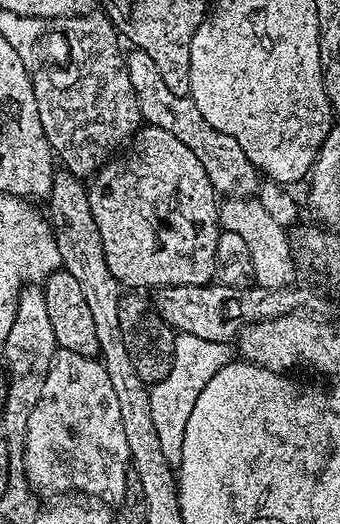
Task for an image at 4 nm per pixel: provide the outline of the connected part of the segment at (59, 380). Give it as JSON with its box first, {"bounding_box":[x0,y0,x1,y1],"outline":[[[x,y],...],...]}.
{"bounding_box":[24,350,130,505],"outline":[[[57,350],[56,356],[48,366],[48,372],[42,385],[42,393],[38,397],[38,405],[30,413],[26,421],[26,441],[24,442],[24,472],[28,474],[28,481],[37,492],[49,491],[52,495],[60,495],[63,491],[81,491],[81,496],[91,497],[96,501],[103,501],[108,505],[118,505],[124,500],[126,493],[126,473],[130,469],[130,449],[126,441],[126,429],[122,425],[122,409],[118,405],[118,397],[114,394],[114,385],[110,385],[110,377],[106,373],[103,362],[99,358],[82,357],[82,353],[70,353]]]}

